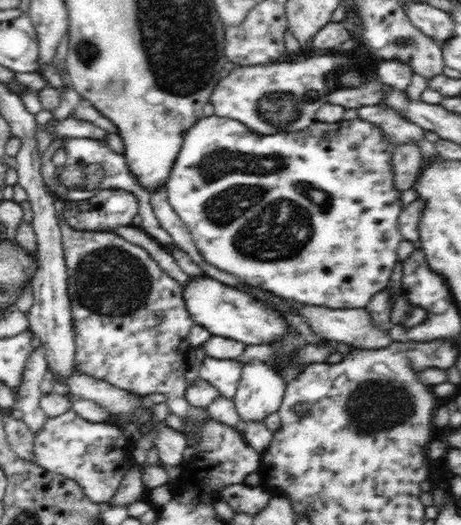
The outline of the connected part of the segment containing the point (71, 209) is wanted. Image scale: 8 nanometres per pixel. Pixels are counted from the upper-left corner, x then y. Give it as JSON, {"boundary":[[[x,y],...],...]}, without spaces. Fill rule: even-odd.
{"boundary":[[[110,188],[98,192],[94,197],[82,201],[66,201],[63,209],[65,221],[76,230],[90,232],[113,232],[120,226],[134,226],[132,220],[139,215],[139,201],[136,196],[126,190]]]}

